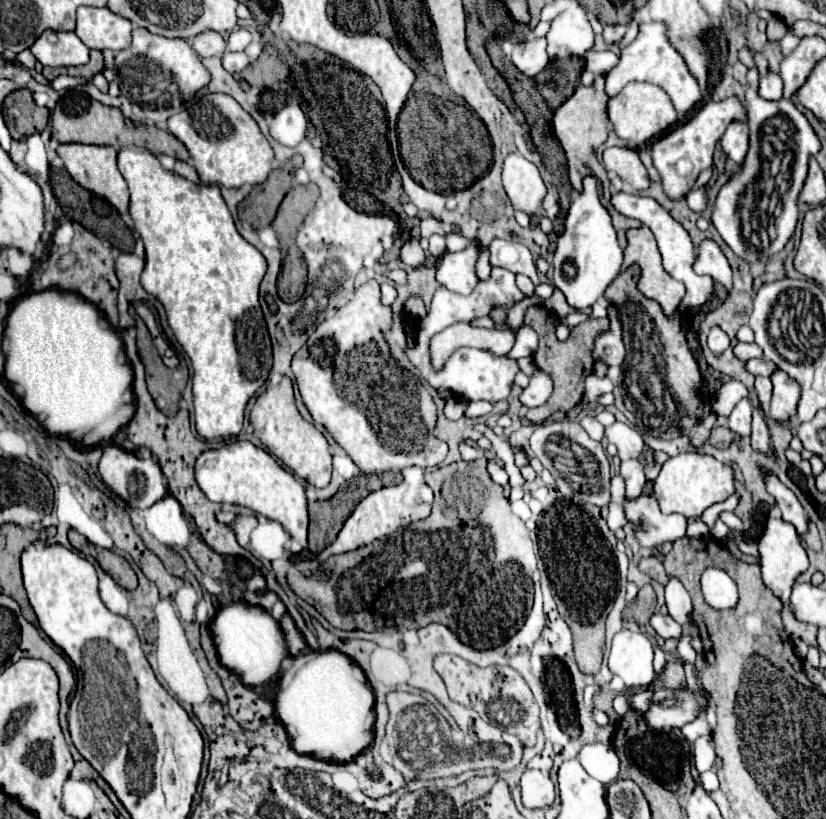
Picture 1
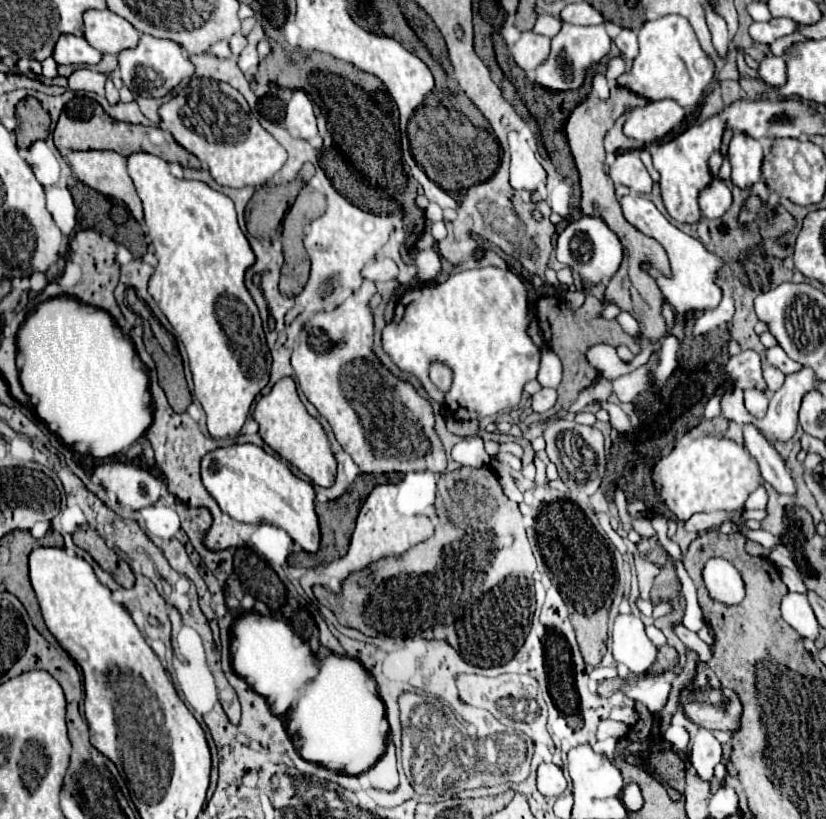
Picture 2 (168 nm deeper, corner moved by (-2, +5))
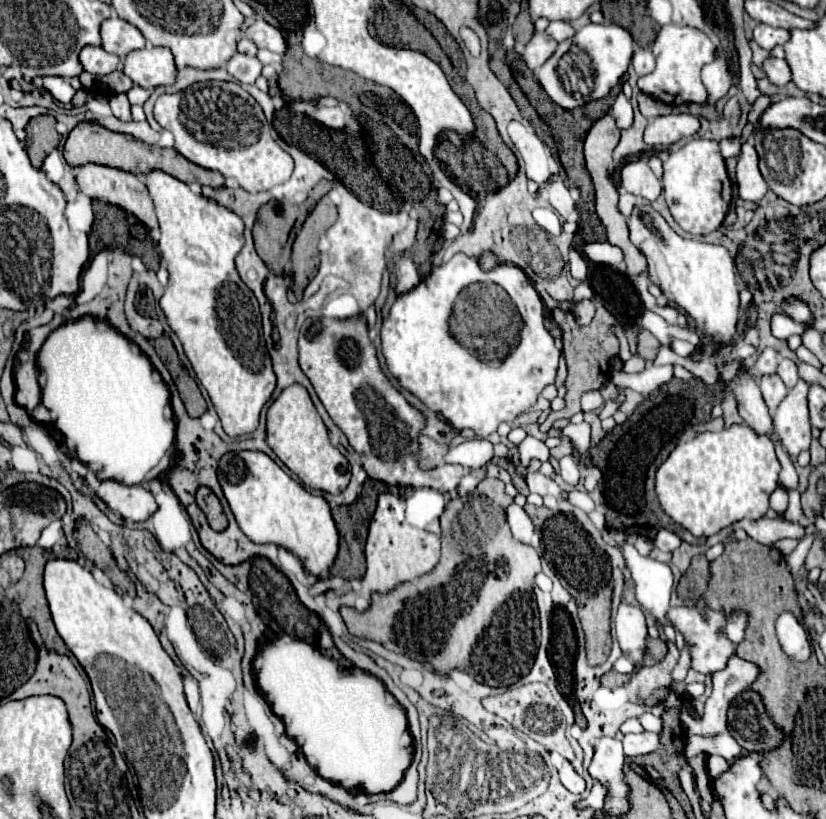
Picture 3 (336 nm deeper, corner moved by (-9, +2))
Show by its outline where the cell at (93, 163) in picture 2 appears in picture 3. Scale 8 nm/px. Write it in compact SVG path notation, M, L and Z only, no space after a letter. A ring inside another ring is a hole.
M85 164L75 168L75 178L77 184L81 188L81 192L85 196L89 196L91 200L103 200L107 204L113 204L129 214L133 214L137 220L141 220L143 224L147 224L147 228L157 228L157 216L155 216L155 206L149 198L147 186L141 180L141 176L131 174L131 172L123 172L117 168L109 168L109 166L99 166L99 164Z

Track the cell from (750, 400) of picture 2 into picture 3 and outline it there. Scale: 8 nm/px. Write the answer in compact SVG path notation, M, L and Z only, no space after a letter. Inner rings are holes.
M765 374L759 382L759 388L763 392L763 400L767 404L767 408L773 412L781 400L787 396L787 386L781 382L781 378L777 374Z

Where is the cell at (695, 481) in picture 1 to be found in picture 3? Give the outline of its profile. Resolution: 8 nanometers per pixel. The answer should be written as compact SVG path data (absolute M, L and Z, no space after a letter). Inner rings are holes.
M745 422L733 424L731 428L725 428L721 432L703 432L693 440L677 444L669 458L657 470L655 494L665 514L685 530L689 530L693 536L713 536L743 518L757 520L765 516L765 512L769 510L769 496L777 488L779 468L781 466L775 456L775 446L769 438L757 434Z

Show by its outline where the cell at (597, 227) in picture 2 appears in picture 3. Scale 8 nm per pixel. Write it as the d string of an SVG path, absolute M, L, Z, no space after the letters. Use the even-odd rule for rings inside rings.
M591 242L591 244L585 244L583 252L585 252L585 256L591 262L609 264L609 266L616 270L625 269L624 254L621 252L621 248L611 246L609 242Z

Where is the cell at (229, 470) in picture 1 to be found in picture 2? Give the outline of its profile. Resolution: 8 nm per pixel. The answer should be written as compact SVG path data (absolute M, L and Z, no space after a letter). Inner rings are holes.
M242 443L242 445L230 445L220 447L202 457L202 483L206 491L216 499L220 509L244 523L272 523L280 529L284 529L296 543L302 545L304 551L314 553L320 543L320 529L318 529L318 517L314 513L314 489L308 481L296 477L276 455L266 453L262 447L254 443Z

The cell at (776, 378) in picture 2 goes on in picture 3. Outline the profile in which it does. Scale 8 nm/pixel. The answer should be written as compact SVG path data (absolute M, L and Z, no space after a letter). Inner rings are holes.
M783 358L783 360L779 362L777 374L781 376L781 380L785 382L785 386L787 386L787 388L793 388L793 386L797 384L797 380L799 380L799 374L797 374L797 364L795 364L793 360L789 360L789 358Z

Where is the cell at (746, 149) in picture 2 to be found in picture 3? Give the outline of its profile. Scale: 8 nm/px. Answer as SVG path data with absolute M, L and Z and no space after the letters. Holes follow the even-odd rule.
M745 142L741 146L739 162L737 162L737 188L739 198L747 202L759 202L767 192L767 182L763 180L759 168L757 168L757 152L755 148Z

